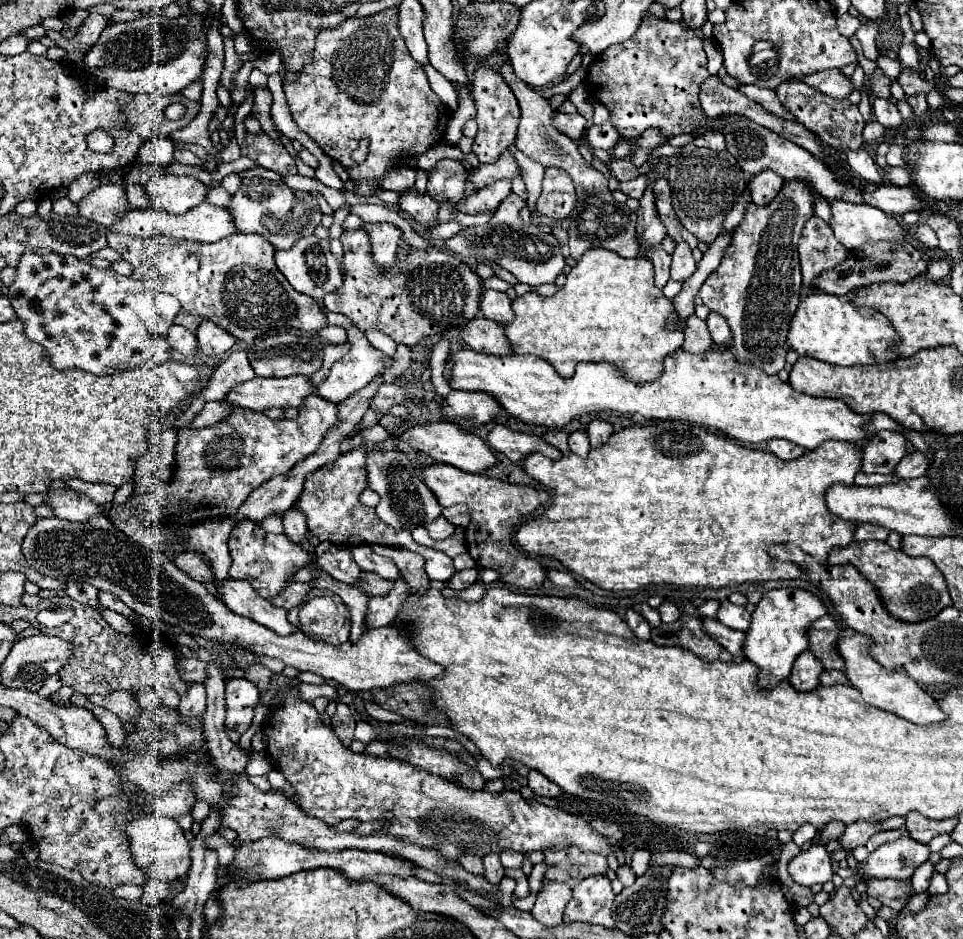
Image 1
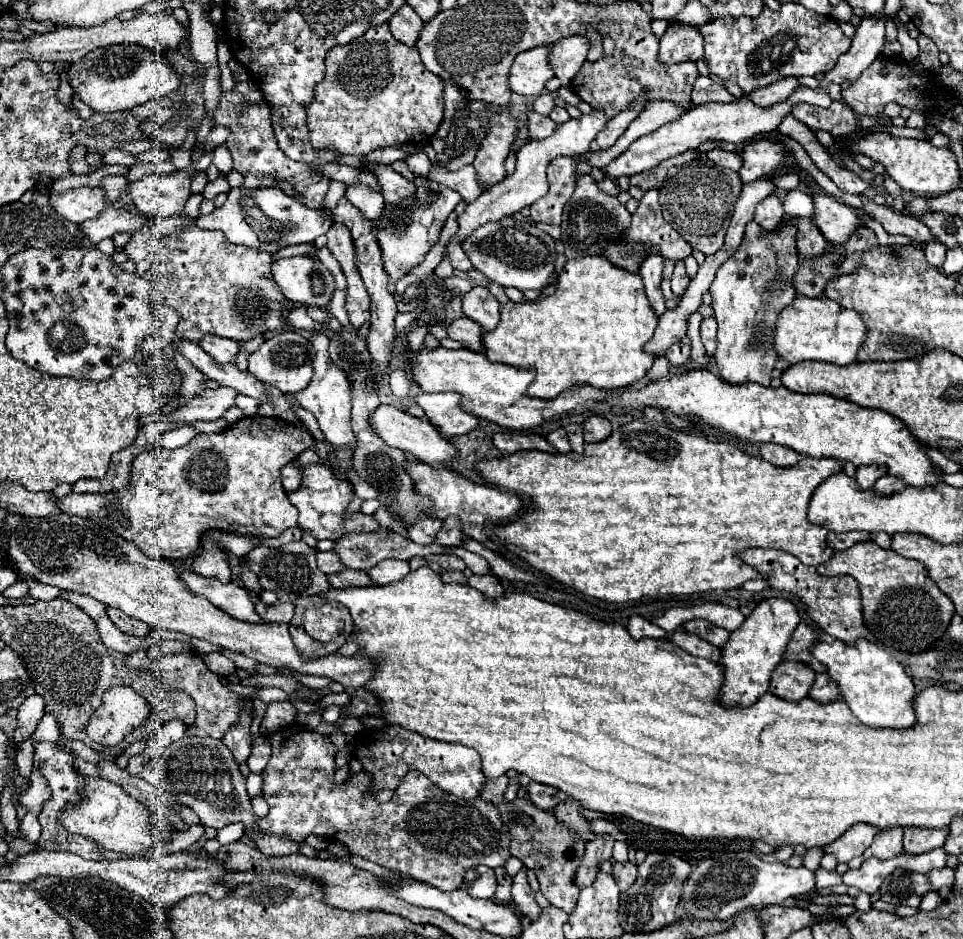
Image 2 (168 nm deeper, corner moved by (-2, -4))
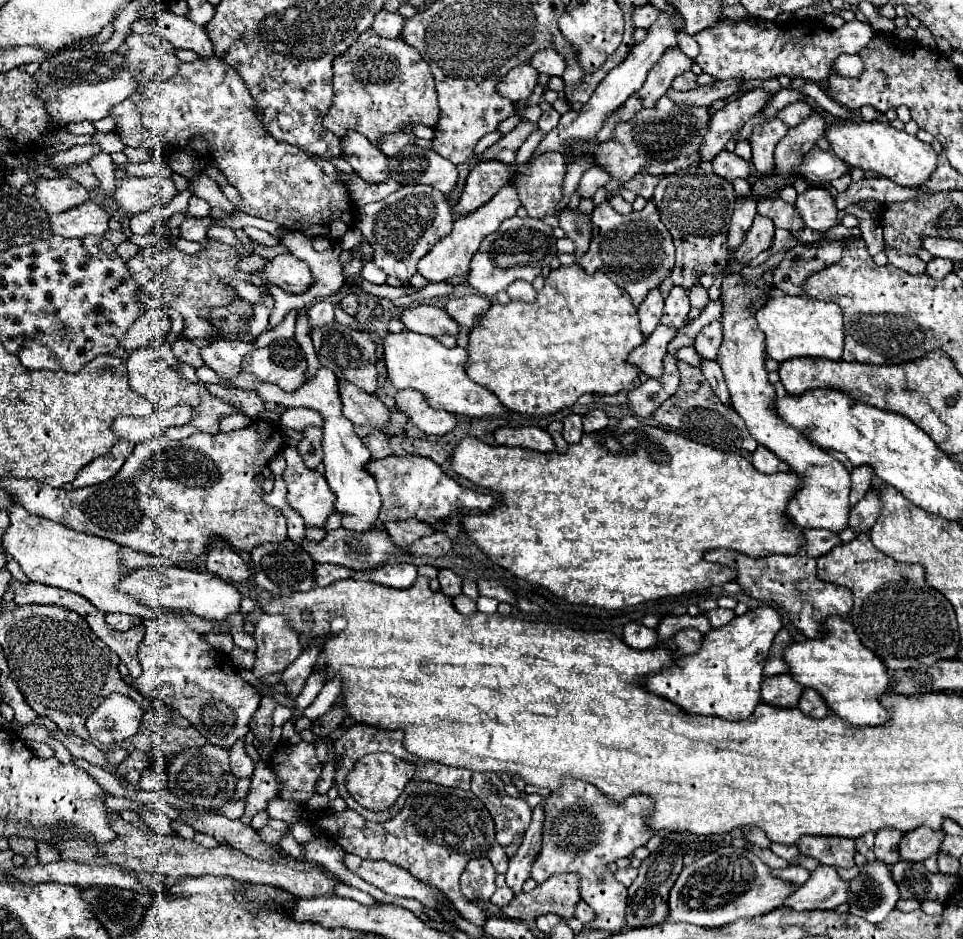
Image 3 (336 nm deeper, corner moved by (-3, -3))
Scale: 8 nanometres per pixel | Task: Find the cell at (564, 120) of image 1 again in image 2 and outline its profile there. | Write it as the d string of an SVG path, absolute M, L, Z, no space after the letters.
M537 112L527 114L527 130L529 130L531 140L543 140L549 134L553 134L555 128L557 128L557 124L547 116L541 116Z

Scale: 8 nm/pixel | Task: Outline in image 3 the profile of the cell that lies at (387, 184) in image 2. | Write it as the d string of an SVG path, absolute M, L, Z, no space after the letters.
M348 133L348 137L342 139L342 151L346 161L364 181L382 183L390 179L388 157L360 133Z

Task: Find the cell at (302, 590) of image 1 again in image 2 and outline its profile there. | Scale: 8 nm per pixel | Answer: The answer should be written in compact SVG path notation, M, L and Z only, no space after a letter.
M263 602L255 604L255 610L265 624L289 624L293 618L293 608L295 608L293 604L283 604L283 602L277 602L273 606L267 606Z

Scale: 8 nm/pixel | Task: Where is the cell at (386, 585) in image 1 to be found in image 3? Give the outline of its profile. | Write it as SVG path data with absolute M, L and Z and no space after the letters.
M316 565L316 583L320 587L328 587L340 579L350 579L354 571L340 565Z

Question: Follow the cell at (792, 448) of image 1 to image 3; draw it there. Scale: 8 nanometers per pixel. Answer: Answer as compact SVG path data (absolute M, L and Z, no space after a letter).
M758 445L758 449L754 451L754 455L752 455L752 465L754 465L756 469L760 469L762 473L790 471L790 467L788 467L782 459L778 459L770 449L766 449L766 447L762 447L762 445Z

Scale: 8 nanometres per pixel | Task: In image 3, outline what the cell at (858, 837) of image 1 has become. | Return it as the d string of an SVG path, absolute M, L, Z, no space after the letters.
M802 837L798 849L806 857L816 857L822 865L852 867L856 841L846 837Z

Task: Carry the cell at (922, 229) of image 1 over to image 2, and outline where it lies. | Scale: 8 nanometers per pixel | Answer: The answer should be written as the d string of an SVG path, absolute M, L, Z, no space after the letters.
M929 242L929 246L925 246L925 260L933 268L941 268L945 262L945 246L941 242Z

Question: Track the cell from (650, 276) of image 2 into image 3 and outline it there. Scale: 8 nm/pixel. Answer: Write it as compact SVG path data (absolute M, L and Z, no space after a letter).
M656 287L646 295L642 305L638 307L640 329L644 335L650 335L656 329L656 325L660 323L660 317L662 317L662 309L664 309L664 297L662 297L660 289Z

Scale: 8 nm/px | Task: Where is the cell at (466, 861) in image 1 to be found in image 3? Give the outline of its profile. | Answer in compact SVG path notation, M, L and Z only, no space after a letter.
M486 857L472 859L460 877L460 887L464 897L472 903L488 901L496 889L494 879L496 879L496 871L490 859Z

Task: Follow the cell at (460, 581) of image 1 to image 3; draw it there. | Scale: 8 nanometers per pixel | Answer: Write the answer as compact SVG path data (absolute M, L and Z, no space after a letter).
M440 569L438 581L440 581L442 593L446 593L448 597L456 597L462 591L462 579L450 569Z

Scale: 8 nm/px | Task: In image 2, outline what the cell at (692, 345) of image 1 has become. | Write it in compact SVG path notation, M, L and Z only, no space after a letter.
M673 344L669 350L667 350L667 354L665 354L665 358L671 362L671 366L675 366L675 368L679 368L679 366L683 366L689 358L689 346L687 344Z

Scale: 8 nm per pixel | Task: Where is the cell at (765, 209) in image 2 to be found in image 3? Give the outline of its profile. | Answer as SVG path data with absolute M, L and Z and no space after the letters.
M760 213L754 217L754 225L748 231L744 243L736 249L736 261L738 263L746 263L750 259L754 259L758 253L766 251L772 241L774 241L774 221L770 221L770 217L762 217Z

